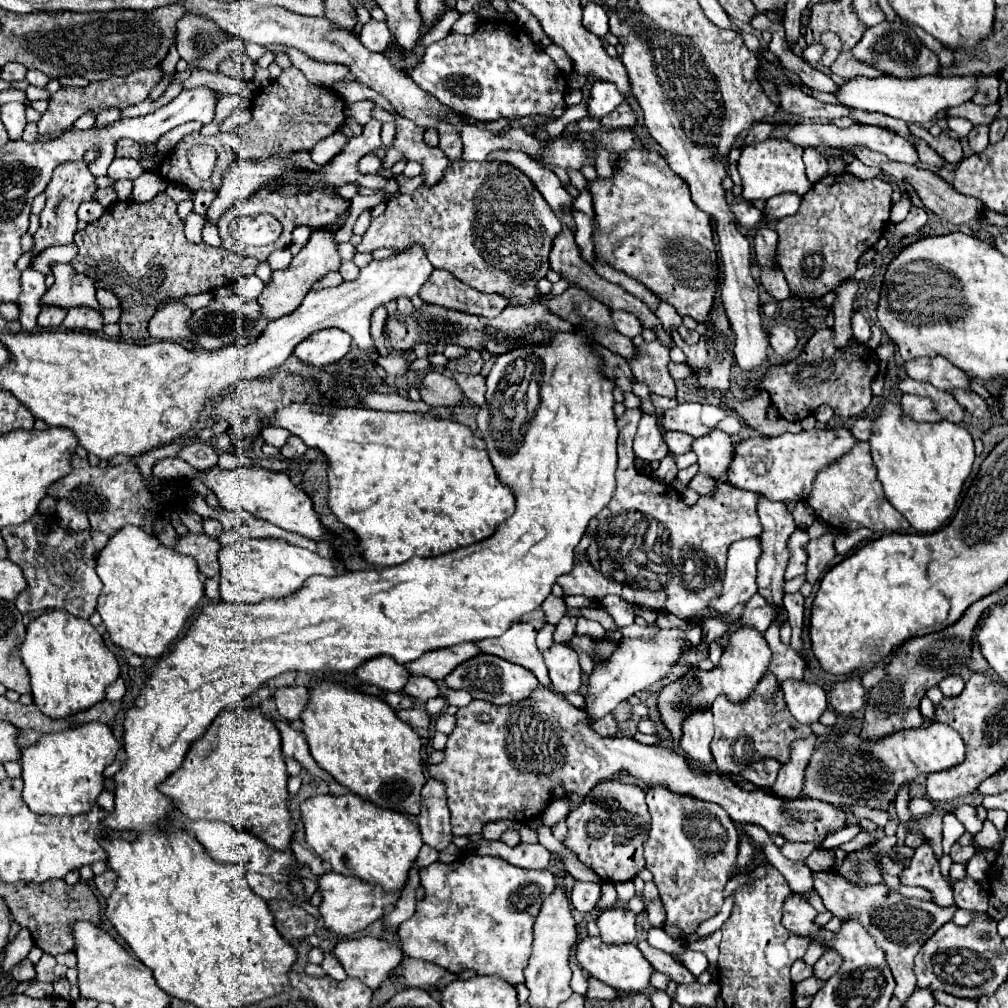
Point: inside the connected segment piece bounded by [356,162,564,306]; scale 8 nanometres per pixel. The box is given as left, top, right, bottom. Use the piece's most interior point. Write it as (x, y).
(482, 228)

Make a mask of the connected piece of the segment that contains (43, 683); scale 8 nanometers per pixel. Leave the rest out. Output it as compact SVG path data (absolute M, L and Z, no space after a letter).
M50 610L28 624L20 658L30 672L34 704L50 718L68 718L104 700L104 690L118 678L116 656L106 648L96 628L64 610Z

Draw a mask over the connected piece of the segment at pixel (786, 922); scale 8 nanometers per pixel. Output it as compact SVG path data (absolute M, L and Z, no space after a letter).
M792 894L784 902L782 926L800 938L812 940L814 936L818 936L818 932L824 930L814 922L816 916L818 912L808 904L808 900L804 900L800 894Z

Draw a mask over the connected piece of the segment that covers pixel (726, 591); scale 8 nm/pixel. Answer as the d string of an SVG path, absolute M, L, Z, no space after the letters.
M744 538L730 546L722 596L712 600L716 612L730 612L736 604L746 602L758 592L756 564L760 554L760 538Z

